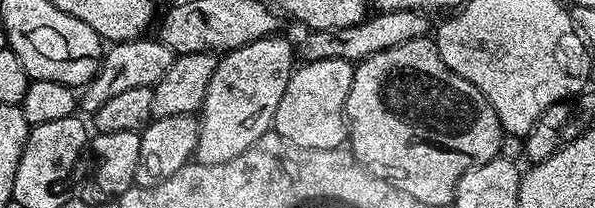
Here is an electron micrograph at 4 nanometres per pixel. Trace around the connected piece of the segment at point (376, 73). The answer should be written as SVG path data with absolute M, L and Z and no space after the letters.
M418 37L412 41L406 41L400 45L392 45L385 51L377 51L371 57L363 57L355 65L355 74L351 90L347 96L347 128L349 130L349 148L359 160L360 165L367 169L383 181L388 181L391 185L399 185L405 179L405 169L421 169L421 153L457 153L464 158L465 147L449 147L449 81L459 81L461 75L449 71L445 67L445 59L437 51L434 40L427 37Z

